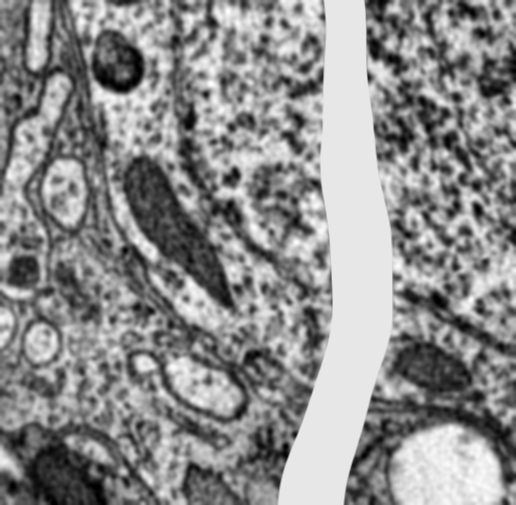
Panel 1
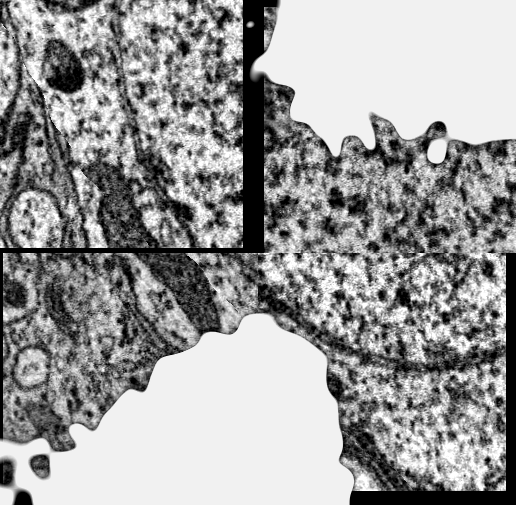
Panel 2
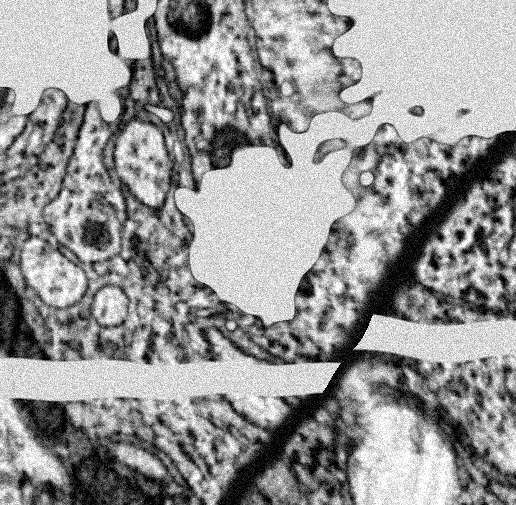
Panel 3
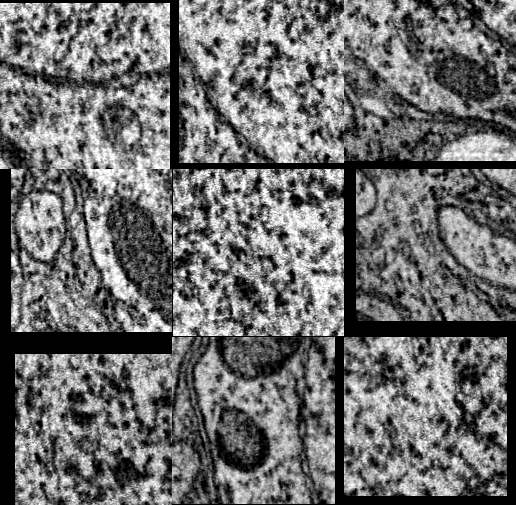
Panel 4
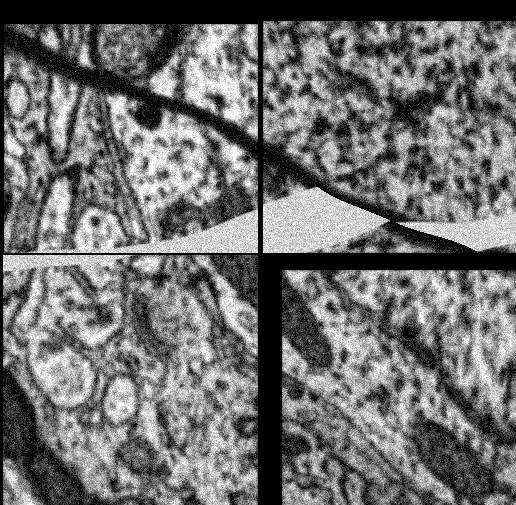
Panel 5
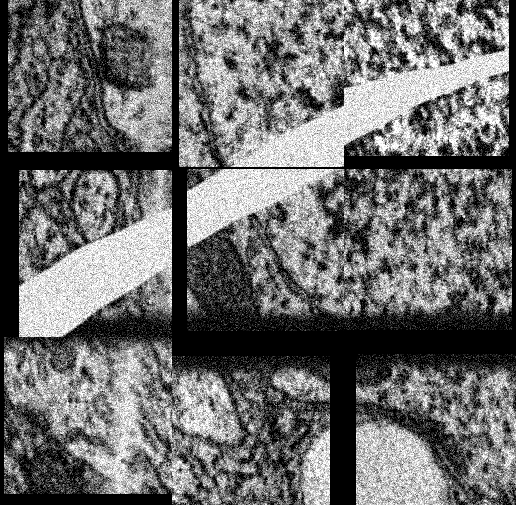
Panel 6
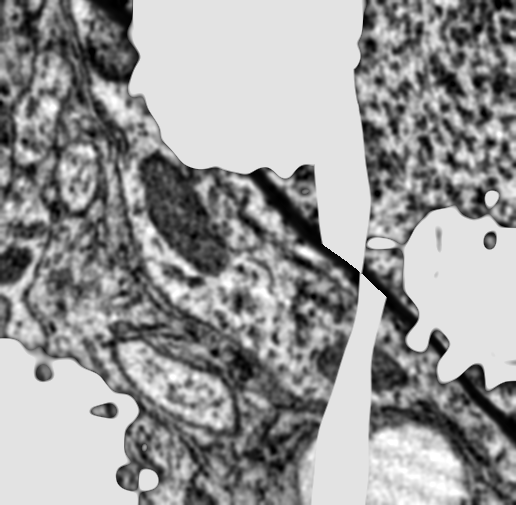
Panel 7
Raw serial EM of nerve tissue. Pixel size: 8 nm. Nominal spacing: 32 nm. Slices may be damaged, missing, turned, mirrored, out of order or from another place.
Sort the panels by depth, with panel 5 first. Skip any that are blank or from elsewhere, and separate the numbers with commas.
5, 2, 3, 1, 4, 7, 6

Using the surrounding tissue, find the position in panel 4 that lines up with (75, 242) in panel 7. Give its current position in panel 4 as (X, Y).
(48, 286)

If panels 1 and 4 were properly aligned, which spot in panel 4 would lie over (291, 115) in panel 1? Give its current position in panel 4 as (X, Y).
(422, 491)

